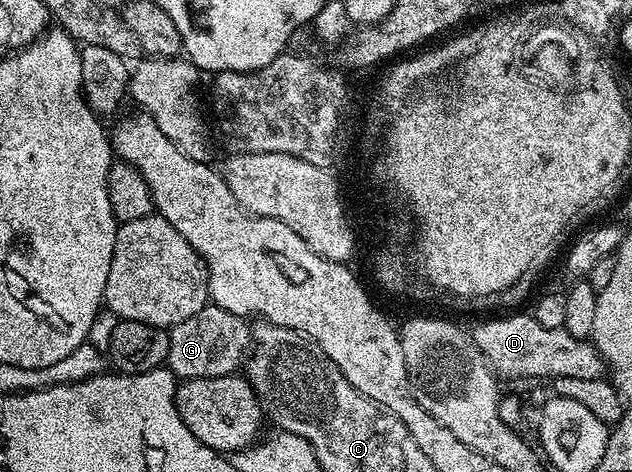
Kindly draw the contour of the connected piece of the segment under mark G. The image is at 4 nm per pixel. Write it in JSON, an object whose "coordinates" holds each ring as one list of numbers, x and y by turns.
{"coordinates":[[208,303,197,315,189,315,181,323,170,326,167,336,166,368,176,378,189,377,229,377,236,372,243,348,248,348,249,337,243,331,243,323,235,314,221,306]]}

